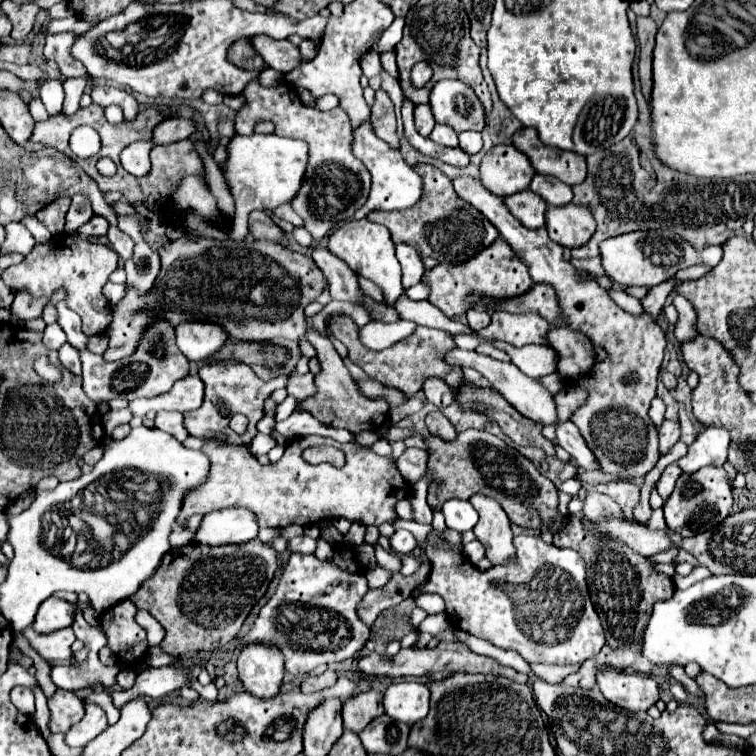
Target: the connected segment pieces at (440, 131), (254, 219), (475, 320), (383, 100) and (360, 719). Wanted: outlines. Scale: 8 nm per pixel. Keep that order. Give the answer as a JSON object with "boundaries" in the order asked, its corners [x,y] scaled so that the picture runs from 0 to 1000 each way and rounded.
{"boundaries":[[[[577,163],[577,168],[569,176],[569,184],[579,192],[587,192],[587,194],[606,194],[606,179],[593,165],[579,165]]],[[[349,279],[331,282],[331,308],[336,308],[339,316],[357,316],[357,319],[378,321],[376,306],[370,300],[365,300]]],[[[622,409],[622,414],[616,414],[619,419],[619,430],[632,438],[632,435],[640,435],[643,430],[648,430],[648,414],[640,411],[640,409]]],[[[500,118],[497,120],[497,134],[492,139],[492,168],[497,173],[497,181],[519,192],[521,197],[529,194],[529,184],[524,179],[524,155],[521,155],[521,142],[513,126]]],[[[489,911],[484,917],[474,917],[455,927],[455,938],[452,938],[455,964],[476,970],[492,951],[503,948],[505,943],[508,943],[508,933],[503,914]]]]}

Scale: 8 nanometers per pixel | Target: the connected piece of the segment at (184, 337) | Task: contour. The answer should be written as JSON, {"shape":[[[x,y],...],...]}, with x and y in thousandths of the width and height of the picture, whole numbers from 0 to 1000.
{"shape":[[[246,425],[233,433],[233,456],[254,480],[278,475],[299,454],[299,448],[299,438],[280,427]]]}

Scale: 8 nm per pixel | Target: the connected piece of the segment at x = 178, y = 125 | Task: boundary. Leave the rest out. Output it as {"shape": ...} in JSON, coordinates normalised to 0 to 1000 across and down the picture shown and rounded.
{"shape":[[[238,155],[238,157],[220,157],[209,165],[209,171],[204,171],[204,184],[201,189],[230,189],[238,184],[249,184],[259,176],[262,165],[259,160],[249,157],[249,155]]]}

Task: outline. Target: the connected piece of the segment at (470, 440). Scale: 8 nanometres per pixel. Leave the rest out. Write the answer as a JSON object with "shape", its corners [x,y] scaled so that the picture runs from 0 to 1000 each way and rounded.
{"shape":[[[632,567],[611,570],[606,575],[606,581],[601,581],[601,583],[585,583],[574,575],[569,575],[566,599],[569,599],[566,620],[571,626],[569,636],[566,636],[566,668],[569,671],[582,673],[593,660],[601,660],[601,657],[622,660],[627,652],[640,652],[646,657],[653,657],[664,668],[664,673],[669,676],[675,689],[688,697],[704,697],[704,700],[730,697],[733,702],[738,702],[741,697],[749,694],[751,684],[738,681],[738,660],[733,657],[733,639],[728,634],[722,634],[717,626],[712,626],[712,620],[704,615],[704,610],[698,610],[683,594],[672,591],[661,578],[648,575],[643,570],[632,570]]]}

